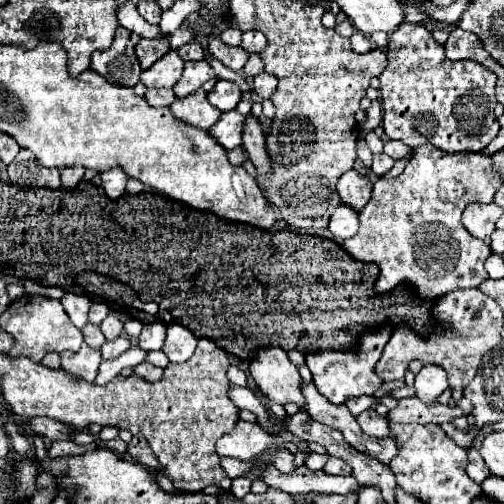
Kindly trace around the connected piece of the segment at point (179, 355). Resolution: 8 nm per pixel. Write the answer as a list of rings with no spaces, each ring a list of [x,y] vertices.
[[[170,325],[162,351],[168,355],[170,363],[184,363],[192,357],[196,349],[196,341],[198,339],[190,333],[190,329],[182,325]]]

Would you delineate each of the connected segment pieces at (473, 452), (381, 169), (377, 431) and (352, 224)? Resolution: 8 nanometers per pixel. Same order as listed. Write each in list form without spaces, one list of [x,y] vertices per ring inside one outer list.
[[[468,449],[468,459],[470,459],[470,463],[468,463],[468,475],[480,485],[482,481],[484,481],[484,477],[488,477],[488,467],[486,467],[486,463],[484,463],[484,459],[480,457],[480,453],[478,453],[478,449]]]
[[[386,153],[382,155],[374,155],[374,163],[372,163],[372,173],[382,177],[386,171],[390,171],[394,165],[394,159],[390,159]]]
[[[368,409],[368,411],[360,413],[356,419],[358,419],[360,429],[362,429],[366,435],[370,435],[370,437],[384,439],[384,437],[390,435],[390,429],[388,429],[388,421],[386,421],[386,417],[380,417],[376,411],[370,411],[370,409]]]
[[[340,205],[332,213],[328,229],[338,241],[354,237],[354,233],[358,231],[358,213],[354,213],[354,209],[346,209],[346,205]]]

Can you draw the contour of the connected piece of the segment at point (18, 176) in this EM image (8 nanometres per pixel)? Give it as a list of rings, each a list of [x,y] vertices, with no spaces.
[[[20,149],[18,157],[8,165],[8,177],[10,183],[18,187],[60,187],[60,169],[44,167],[34,153],[26,149]]]

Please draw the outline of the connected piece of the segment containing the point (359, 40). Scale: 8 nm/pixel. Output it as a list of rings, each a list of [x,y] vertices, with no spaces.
[[[358,31],[350,37],[350,41],[352,41],[352,49],[356,53],[364,54],[368,53],[369,49],[372,49],[372,47],[370,47],[370,41],[368,41],[362,33],[358,33]]]

